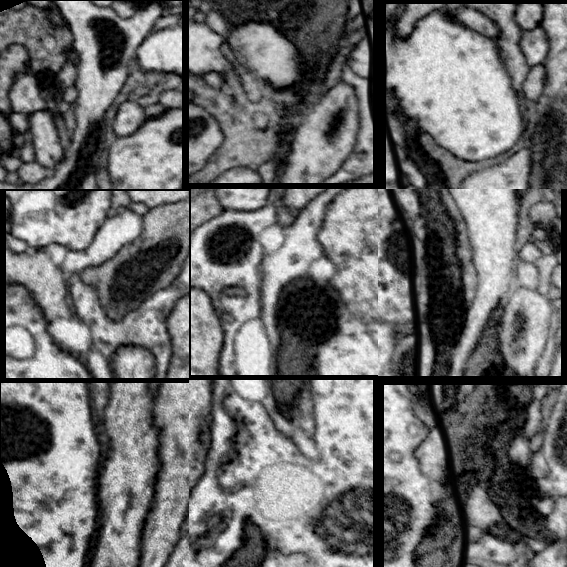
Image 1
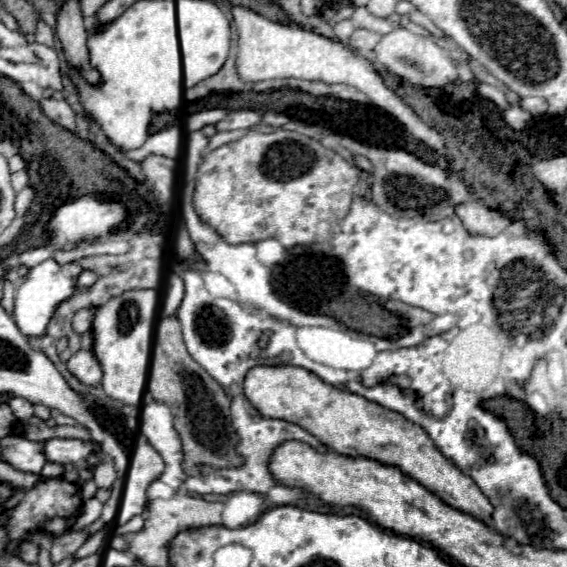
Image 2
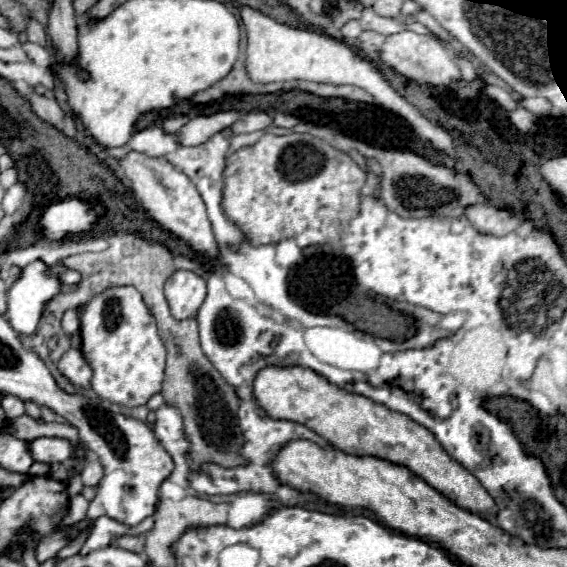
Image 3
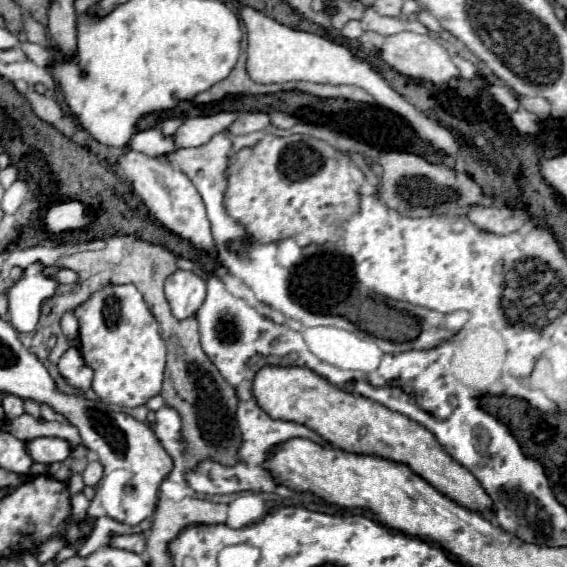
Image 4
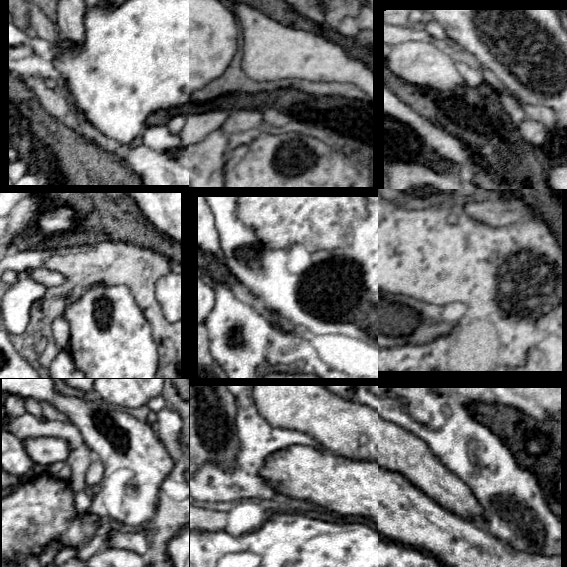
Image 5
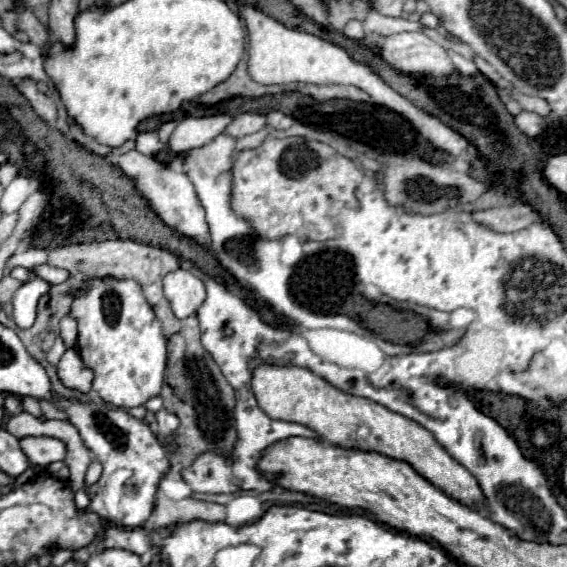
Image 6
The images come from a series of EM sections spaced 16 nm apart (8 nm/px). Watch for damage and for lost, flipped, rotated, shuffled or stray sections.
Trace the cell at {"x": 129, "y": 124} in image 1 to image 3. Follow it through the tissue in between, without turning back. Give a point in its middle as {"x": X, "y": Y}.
{"x": 73, "y": 365}

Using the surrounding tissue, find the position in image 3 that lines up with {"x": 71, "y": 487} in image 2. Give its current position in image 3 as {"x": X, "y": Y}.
{"x": 57, "y": 486}

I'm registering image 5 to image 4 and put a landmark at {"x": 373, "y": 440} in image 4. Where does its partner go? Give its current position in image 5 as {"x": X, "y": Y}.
{"x": 373, "y": 448}

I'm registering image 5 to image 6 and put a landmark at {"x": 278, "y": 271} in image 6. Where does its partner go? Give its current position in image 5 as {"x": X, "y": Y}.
{"x": 287, "y": 278}

